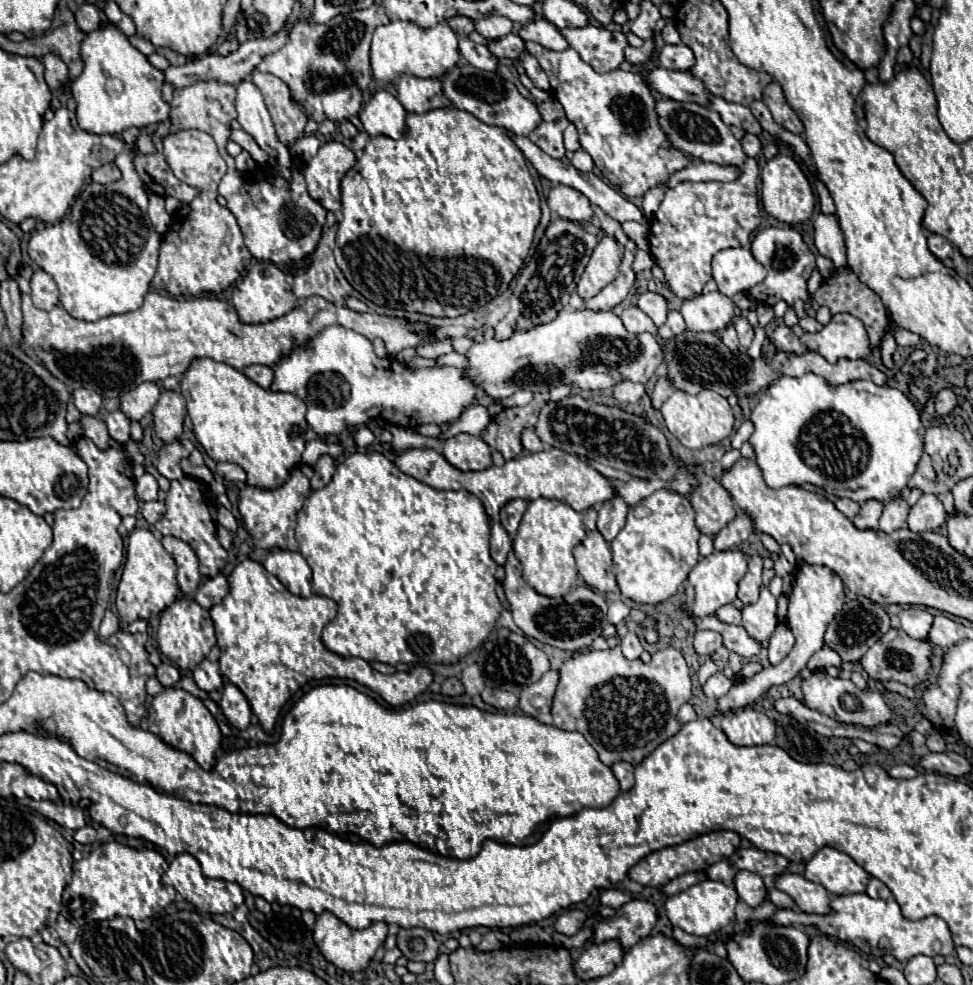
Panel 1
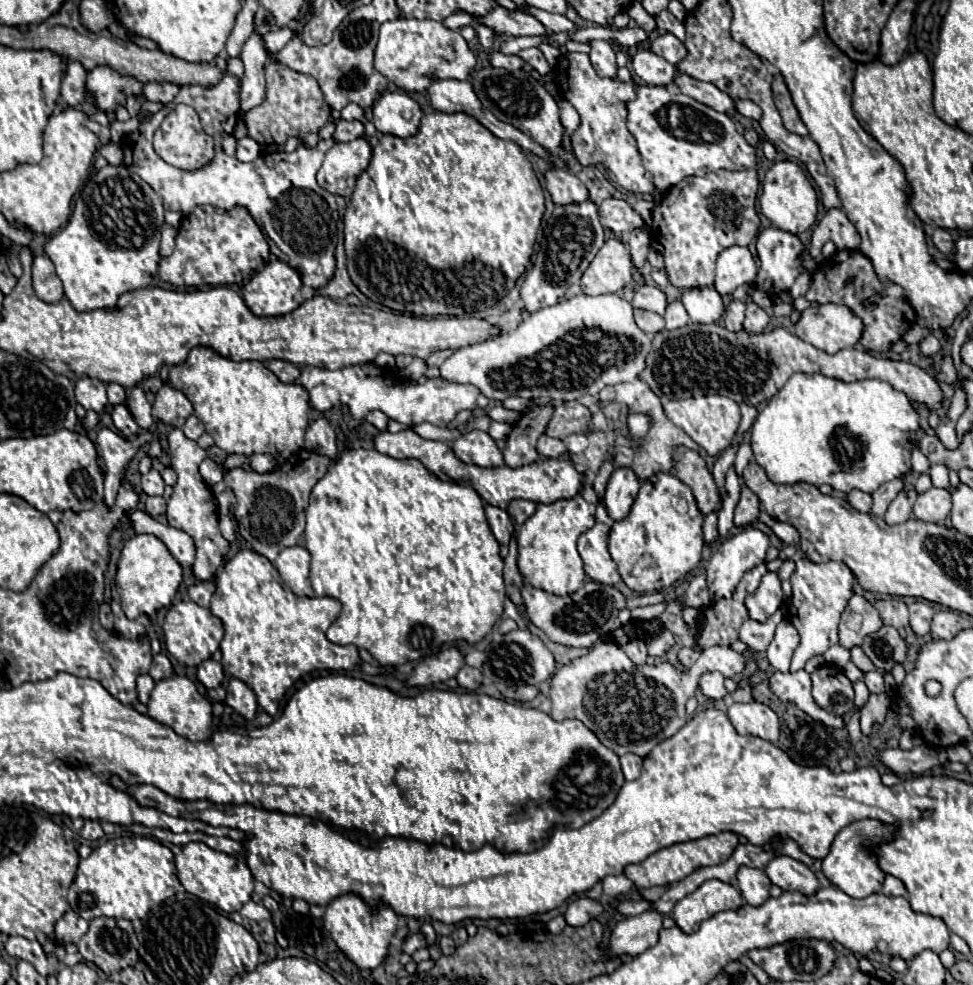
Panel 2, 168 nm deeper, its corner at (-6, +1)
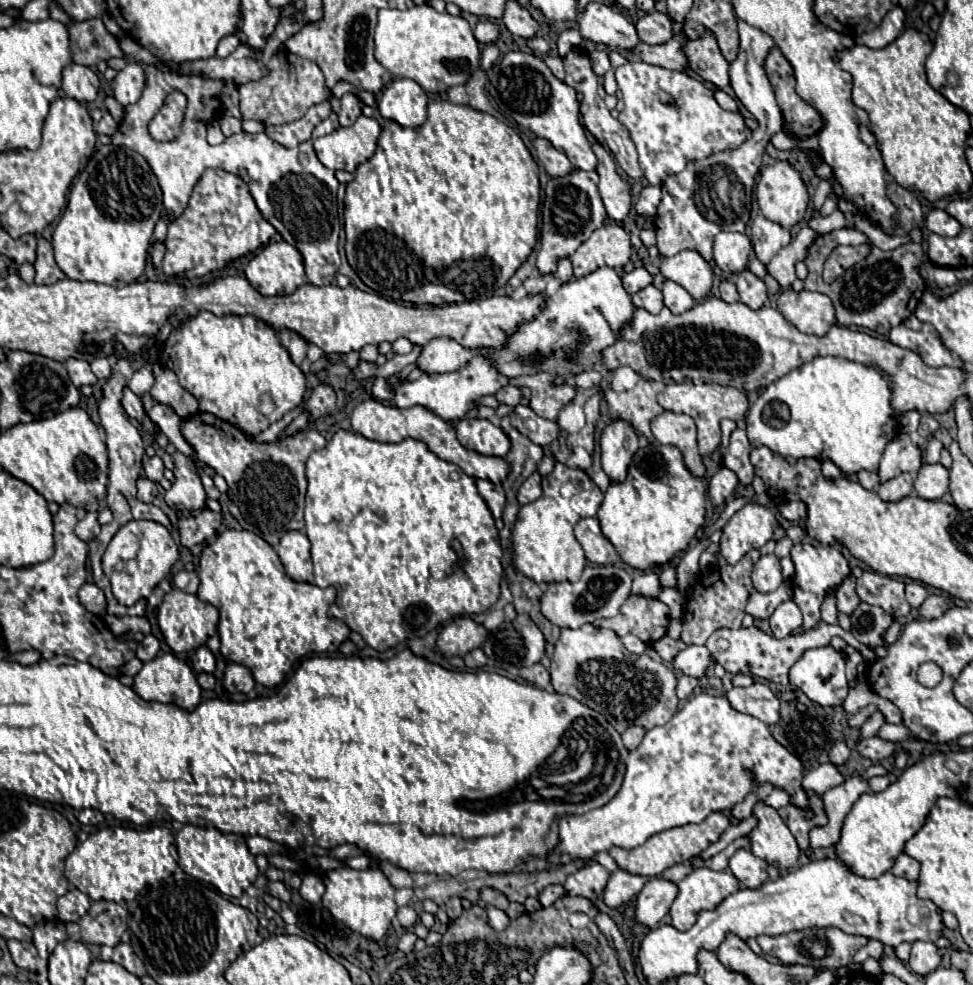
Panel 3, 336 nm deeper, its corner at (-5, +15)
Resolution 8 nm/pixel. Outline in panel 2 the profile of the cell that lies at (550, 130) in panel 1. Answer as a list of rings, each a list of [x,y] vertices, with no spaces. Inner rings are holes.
[[[558,100],[558,108],[560,108],[560,122],[562,122],[562,128],[564,128],[564,140],[562,140],[562,146],[568,150],[568,152],[574,152],[572,150],[572,134],[576,132],[578,124],[580,124],[580,116],[578,112],[572,108],[572,104],[568,100]]]

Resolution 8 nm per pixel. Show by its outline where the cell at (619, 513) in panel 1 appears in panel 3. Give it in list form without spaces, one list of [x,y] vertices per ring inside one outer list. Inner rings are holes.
[[[613,418],[601,432],[601,462],[603,470],[613,482],[621,482],[627,476],[627,466],[637,452],[637,432],[627,420]]]

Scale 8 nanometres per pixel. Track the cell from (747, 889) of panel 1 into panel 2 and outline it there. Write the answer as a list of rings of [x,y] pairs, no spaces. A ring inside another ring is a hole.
[[[742,866],[738,870],[738,888],[750,906],[760,906],[766,902],[766,898],[770,898],[770,886],[772,882],[764,870],[750,866]]]

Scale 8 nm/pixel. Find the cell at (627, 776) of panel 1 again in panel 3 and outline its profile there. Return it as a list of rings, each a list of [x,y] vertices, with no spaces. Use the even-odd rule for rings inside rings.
[[[629,726],[623,732],[623,744],[627,746],[627,750],[635,750],[641,744],[643,734],[645,734],[645,728],[641,728],[641,726]]]

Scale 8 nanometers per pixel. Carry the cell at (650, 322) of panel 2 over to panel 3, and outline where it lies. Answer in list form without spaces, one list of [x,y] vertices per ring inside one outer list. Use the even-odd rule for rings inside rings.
[[[653,284],[645,286],[641,292],[635,292],[631,298],[633,298],[633,306],[645,308],[651,314],[657,314],[663,308],[663,294]]]

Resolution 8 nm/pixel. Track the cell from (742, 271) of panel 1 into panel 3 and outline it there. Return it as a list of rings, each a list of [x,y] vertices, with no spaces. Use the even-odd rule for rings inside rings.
[[[719,232],[713,242],[713,262],[729,274],[739,274],[747,268],[751,240],[741,232]]]

